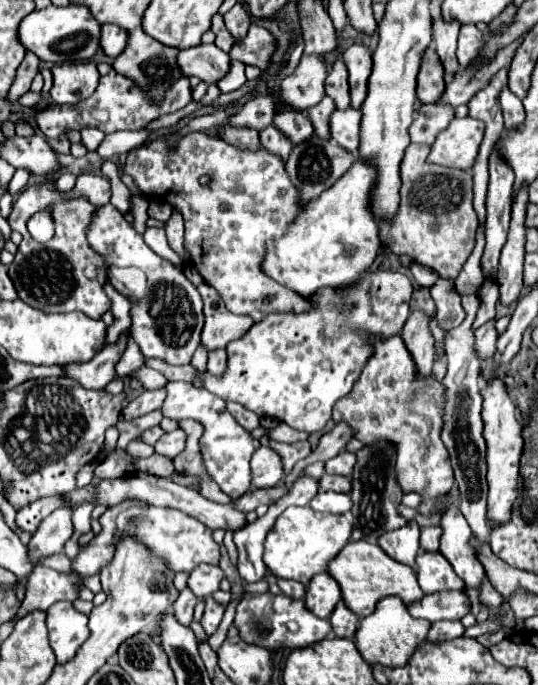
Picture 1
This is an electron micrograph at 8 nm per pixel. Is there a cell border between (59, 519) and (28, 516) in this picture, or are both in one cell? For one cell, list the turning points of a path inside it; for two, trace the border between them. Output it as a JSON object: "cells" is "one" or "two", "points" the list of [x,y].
{"cells":"two","points":[[33,535],[38,529],[40,522],[65,503]]}

